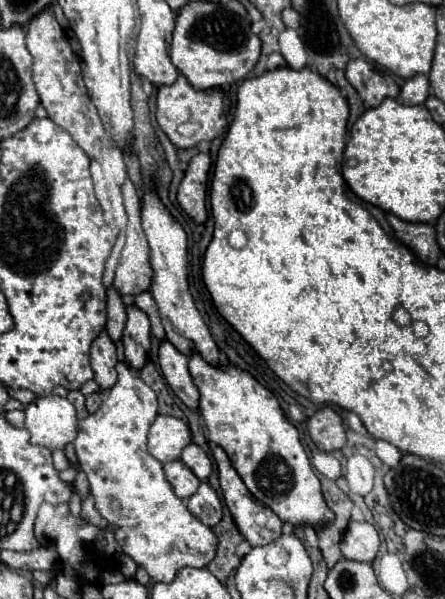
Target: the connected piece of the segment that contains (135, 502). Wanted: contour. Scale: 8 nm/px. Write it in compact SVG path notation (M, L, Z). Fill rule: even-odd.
M120 361L116 365L116 371L118 381L108 391L100 409L94 415L88 415L84 421L80 421L80 435L74 441L76 457L90 481L90 493L94 493L96 509L110 523L116 523L116 527L120 527L120 531L114 533L124 553L130 555L138 565L142 565L150 573L150 583L170 583L174 581L176 571L182 567L206 567L214 559L218 541L212 529L204 527L174 495L170 483L164 477L162 465L146 449L148 429L158 415L156 393L126 363Z

